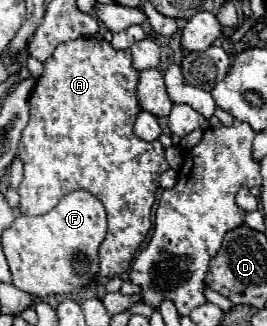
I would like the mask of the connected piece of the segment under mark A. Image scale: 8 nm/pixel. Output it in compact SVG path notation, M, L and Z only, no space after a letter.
M76 38L70 42L60 44L54 54L46 60L44 64L44 74L38 78L38 84L34 88L34 94L30 98L30 122L22 132L22 140L20 140L20 148L18 148L18 156L24 162L24 180L18 188L20 194L20 212L22 214L44 214L44 204L58 204L60 198L64 198L66 194L74 192L74 190L88 190L90 194L94 194L106 208L106 216L108 216L108 234L104 238L104 242L98 248L98 256L100 256L100 268L126 268L126 254L124 252L136 252L138 246L142 244L142 240L148 236L148 230L152 226L152 204L156 198L156 190L158 190L158 178L164 170L168 170L168 162L164 158L164 148L158 140L154 142L144 142L140 138L134 136L132 128L136 122L138 112L142 110L136 98L136 84L138 84L138 70L132 68L132 54L130 50L114 50L110 46L110 42L106 40L96 40L96 38Z

